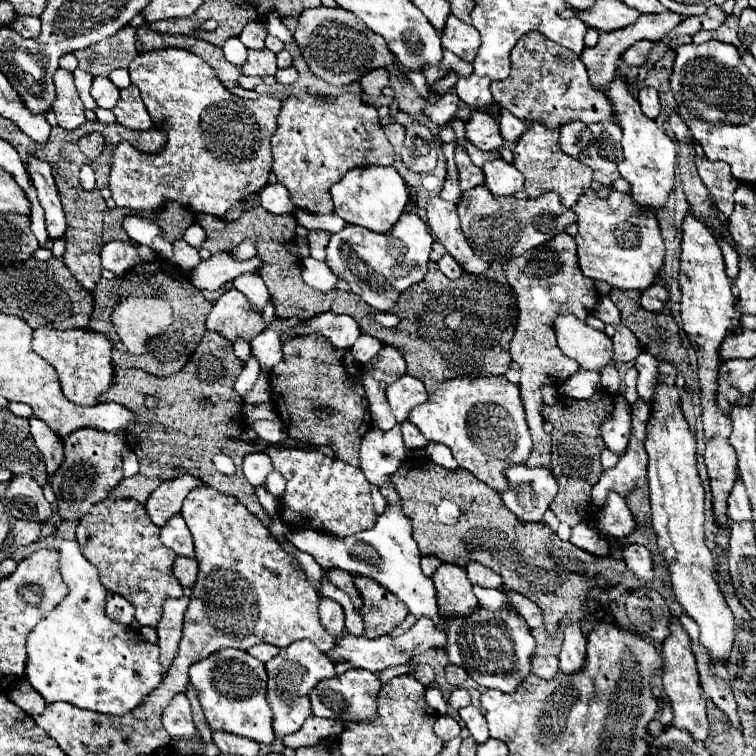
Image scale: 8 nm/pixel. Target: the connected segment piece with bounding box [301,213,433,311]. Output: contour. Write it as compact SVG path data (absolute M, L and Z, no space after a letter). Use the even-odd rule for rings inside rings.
M415 213L401 215L401 219L387 233L373 233L365 227L347 225L343 231L331 235L325 259L327 265L313 257L301 261L303 281L307 281L307 285L315 287L317 291L329 291L335 287L339 277L347 281L351 285L351 291L357 293L373 309L389 311L405 289L425 279L431 243L433 237L425 227L425 221ZM331 271L335 271L337 277Z

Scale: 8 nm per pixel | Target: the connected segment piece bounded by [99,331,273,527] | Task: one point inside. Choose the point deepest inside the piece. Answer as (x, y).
(176, 438)

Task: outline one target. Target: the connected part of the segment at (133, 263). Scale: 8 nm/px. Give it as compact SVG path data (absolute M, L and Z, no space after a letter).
M109 241L103 245L103 251L101 251L103 267L117 275L127 273L129 269L133 269L141 263L155 261L155 257L157 257L157 253L151 247L139 245L139 243L129 243L129 241Z

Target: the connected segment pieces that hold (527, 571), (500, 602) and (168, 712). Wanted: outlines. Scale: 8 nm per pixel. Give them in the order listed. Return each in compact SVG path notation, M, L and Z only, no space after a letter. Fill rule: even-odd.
M415 457L407 459L391 479L401 497L401 507L405 515L413 521L413 539L417 541L419 551L423 555L435 555L443 563L453 563L453 565L467 565L471 561L479 561L491 567L495 573L503 577L505 587L519 591L521 595L525 595L527 599L531 599L535 605L541 607L545 627L549 629L551 635L555 635L557 623L567 613L577 611L587 601L587 593L593 587L611 587L619 583L621 575L625 573L625 561L587 555L587 551L575 547L573 543L561 541L543 521L537 523L519 521L515 515L511 515L507 507L503 507L499 493L495 493L483 481L475 479L475 475L471 475L469 471L463 469L451 471L433 463L429 457Z
M473 587L479 599L479 611L467 619L439 619L439 627L447 631L447 657L453 665L463 667L475 683L487 689L511 693L531 673L529 659L535 653L535 639L527 623L505 603L501 589Z
M177 695L163 711L163 725L171 737L197 737L199 731L193 725L191 703L185 695Z

